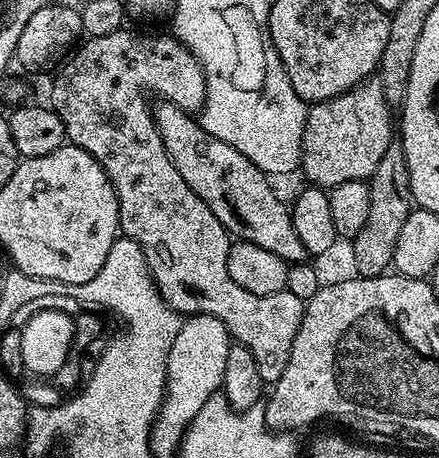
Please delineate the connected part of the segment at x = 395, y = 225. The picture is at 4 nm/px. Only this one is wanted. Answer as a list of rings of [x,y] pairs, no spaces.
[[[398,144],[387,148],[368,185],[371,190],[370,218],[367,219],[367,226],[353,239],[358,273],[361,277],[383,275],[393,265],[398,233],[402,230],[402,222],[406,220],[412,209],[408,167],[405,164],[403,148]]]

